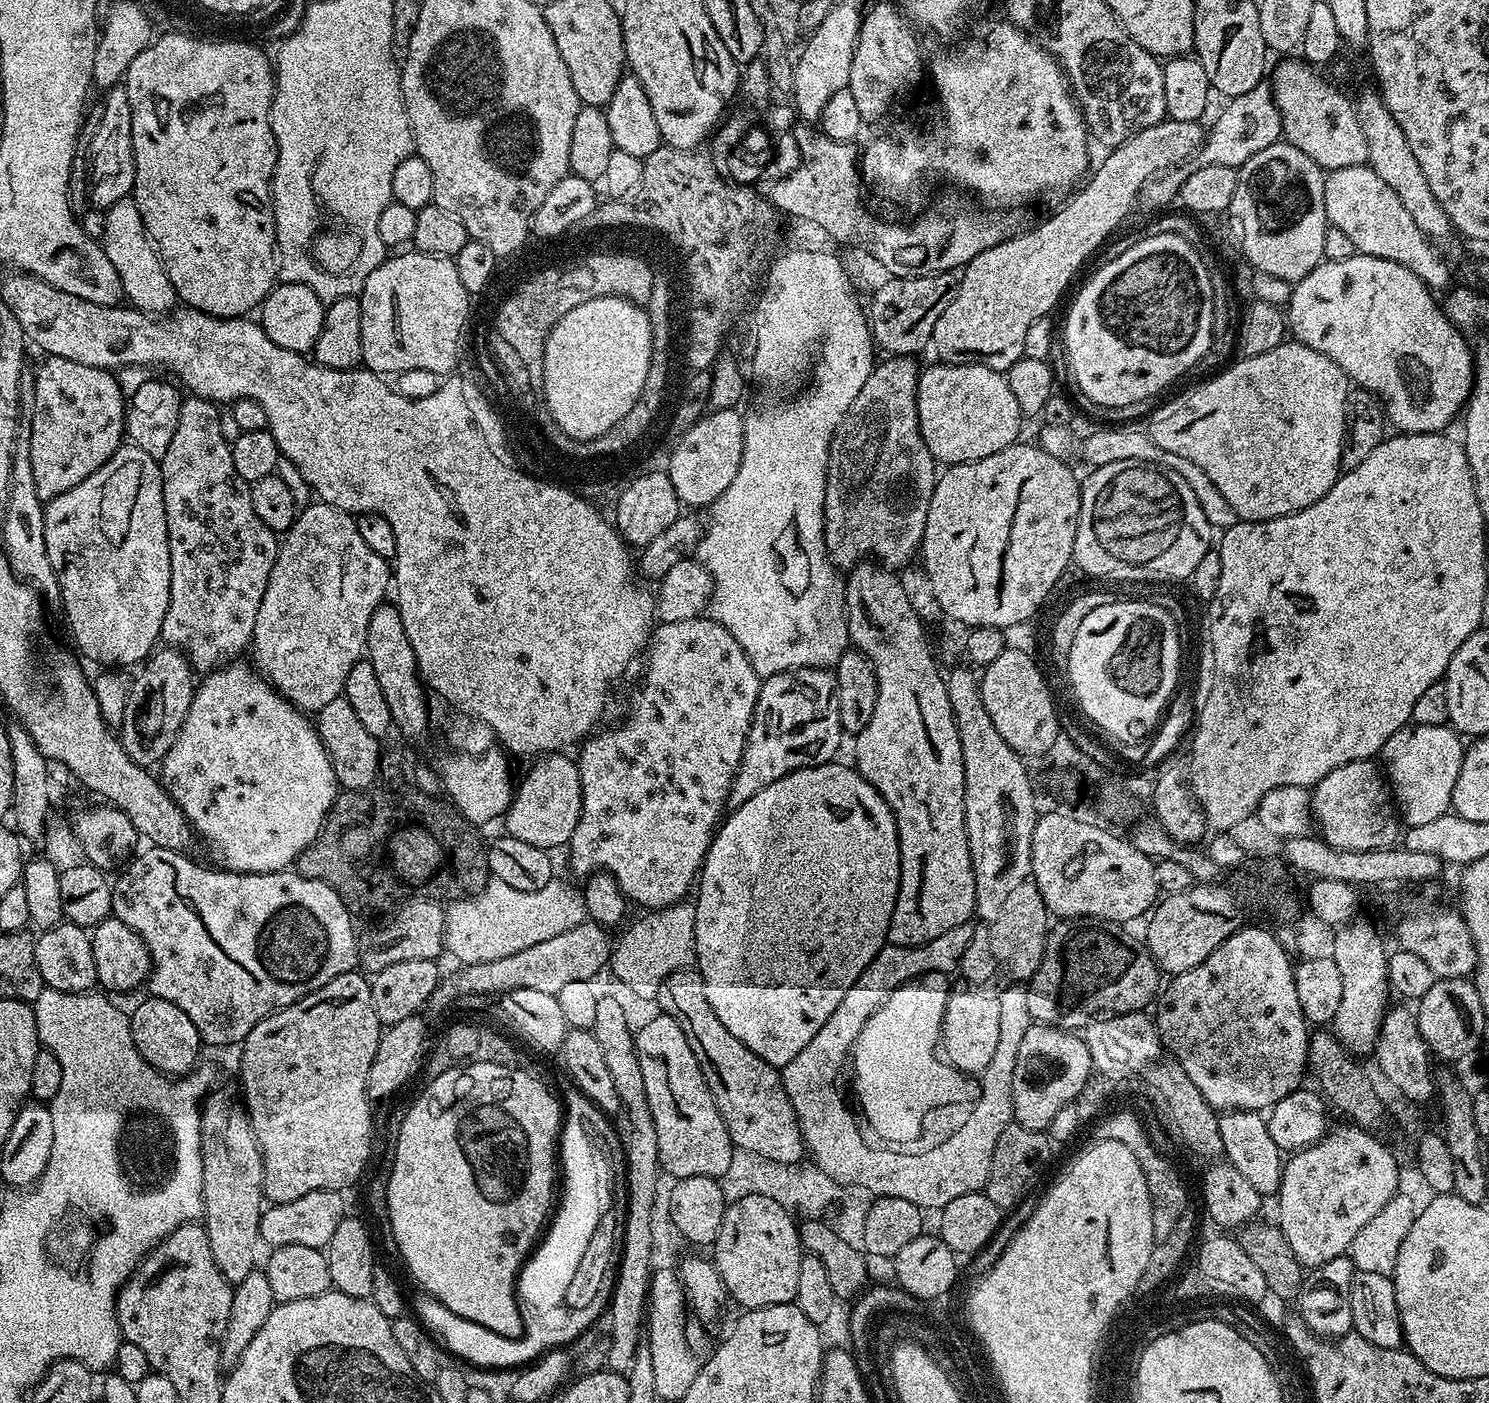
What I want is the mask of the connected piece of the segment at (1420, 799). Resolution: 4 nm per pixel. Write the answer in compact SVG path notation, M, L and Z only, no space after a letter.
M1409 722L1390 734L1379 759L1399 819L1408 828L1434 822L1434 818L1451 809L1454 782L1458 782L1458 770L1462 770L1465 747L1465 741L1448 724L1422 726Z

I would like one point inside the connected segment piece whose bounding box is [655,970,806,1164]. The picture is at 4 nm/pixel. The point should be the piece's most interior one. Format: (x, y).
(750, 1094)

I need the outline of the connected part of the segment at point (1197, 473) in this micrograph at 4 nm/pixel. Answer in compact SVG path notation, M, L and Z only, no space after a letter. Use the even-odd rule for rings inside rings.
M1107 426L1101 432L1092 432L1085 440L1082 440L1082 452L1089 460L1089 465L1099 466L1110 462L1126 462L1127 460L1141 460L1144 464L1159 464L1166 470L1174 470L1178 478L1186 481L1186 486L1194 490L1194 498L1198 498L1198 506L1202 506L1202 514L1206 514L1206 522L1210 522L1213 529L1223 530L1234 526L1238 522L1238 517L1234 506L1230 506L1230 501L1218 491L1218 486L1210 482L1210 478L1199 466L1194 466L1194 462L1180 457L1179 454L1170 454L1170 450L1162 450L1162 446L1154 446L1154 442L1149 438L1147 431L1138 429L1136 426Z

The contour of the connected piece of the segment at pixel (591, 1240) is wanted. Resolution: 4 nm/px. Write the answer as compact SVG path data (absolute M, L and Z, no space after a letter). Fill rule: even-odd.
M568 1086L565 1090L564 1096L562 1095L562 1104L566 1109L566 1115L562 1120L562 1135L558 1140L558 1160L562 1168L562 1192L564 1188L564 1197L559 1197L558 1207L555 1209L554 1215L551 1217L550 1223L547 1225L546 1231L543 1233L542 1239L539 1241L538 1247L529 1255L525 1265L520 1269L520 1275L518 1277L518 1303L520 1306L520 1316L524 1320L524 1335L515 1336L514 1338L506 1338L502 1334L494 1334L494 1330L486 1330L486 1326L478 1326L478 1322L470 1322L466 1318L462 1318L458 1314L454 1314L442 1301L438 1298L434 1298L428 1292L420 1290L417 1291L417 1296L411 1297L410 1304L416 1307L414 1311L415 1319L419 1320L429 1332L432 1333L433 1337L445 1349L448 1348L456 1356L461 1356L465 1360L463 1363L477 1364L480 1368L512 1368L511 1370L519 1369L521 1366L527 1366L537 1358L544 1355L546 1350L555 1349L557 1346L564 1346L567 1340L575 1338L579 1332L584 1332L596 1319L601 1319L602 1313L605 1311L606 1305L609 1303L612 1286L616 1282L616 1270L620 1267L620 1254L624 1246L624 1216L622 1215L622 1189L625 1187L624 1182L624 1154L622 1151L622 1140L616 1132L612 1129L612 1124L607 1115L601 1112L595 1104L590 1103L581 1092L575 1088L575 1086Z

